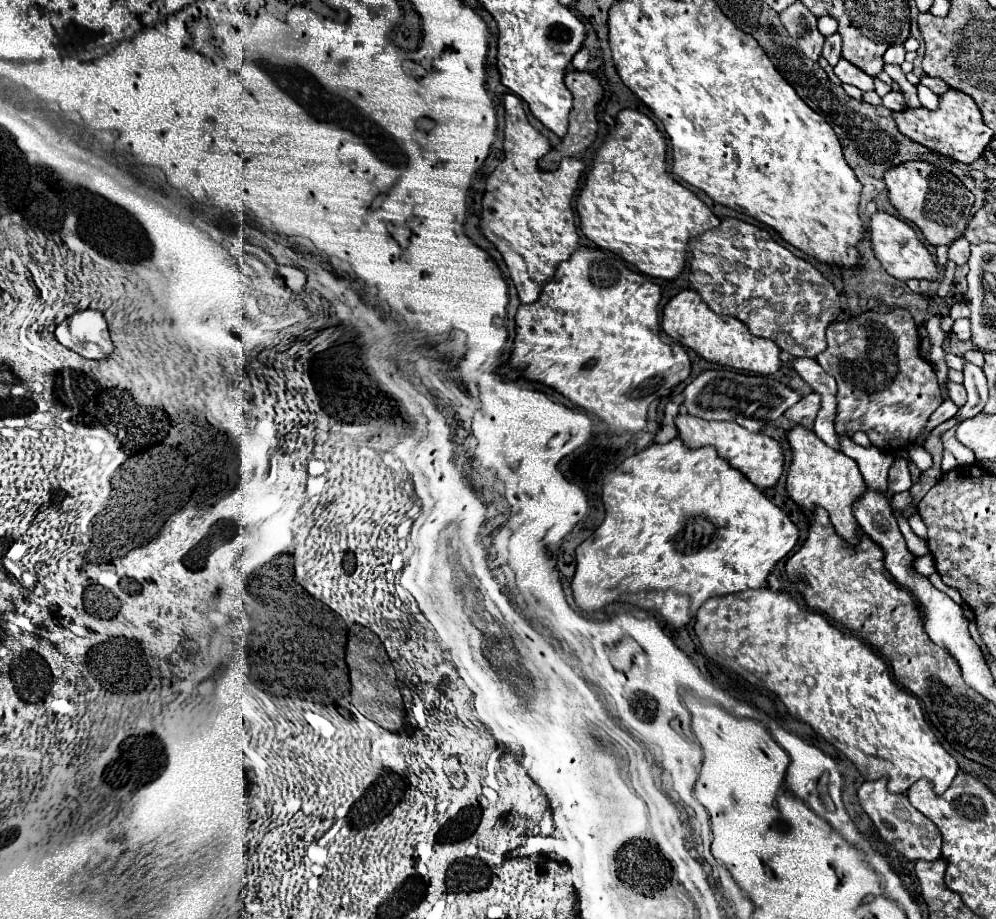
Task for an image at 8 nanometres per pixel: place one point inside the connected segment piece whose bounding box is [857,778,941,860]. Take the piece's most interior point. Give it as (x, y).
(914, 835)

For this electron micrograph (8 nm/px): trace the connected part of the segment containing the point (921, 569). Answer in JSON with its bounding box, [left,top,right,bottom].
[915,554,935,576]

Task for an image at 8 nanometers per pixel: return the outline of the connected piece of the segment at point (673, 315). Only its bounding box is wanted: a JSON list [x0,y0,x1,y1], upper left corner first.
[661,290,781,376]

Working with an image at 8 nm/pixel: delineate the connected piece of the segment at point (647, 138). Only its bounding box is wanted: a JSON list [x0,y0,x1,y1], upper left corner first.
[575,110,719,280]

